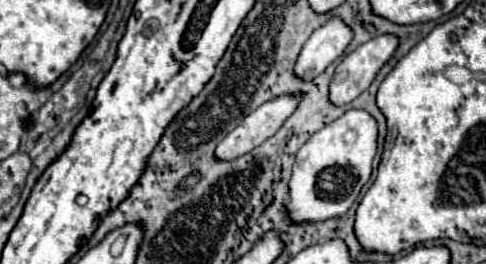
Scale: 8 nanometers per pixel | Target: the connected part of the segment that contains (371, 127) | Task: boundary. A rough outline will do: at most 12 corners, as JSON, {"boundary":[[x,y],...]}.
{"boundary":[[347,110],[301,146],[291,222],[345,214],[371,178],[377,120]]}

